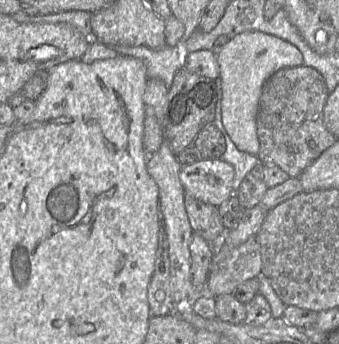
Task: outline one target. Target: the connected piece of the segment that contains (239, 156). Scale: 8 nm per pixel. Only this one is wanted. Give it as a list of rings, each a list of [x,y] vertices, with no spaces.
[[[219,100],[216,105],[216,114],[213,124],[218,130],[220,130],[225,139],[226,150],[222,156],[222,159],[231,164],[234,168],[233,189],[234,193],[236,193],[236,190],[240,187],[246,174],[251,171],[260,162],[260,160],[256,155],[240,151],[233,143],[222,123],[221,106]]]

